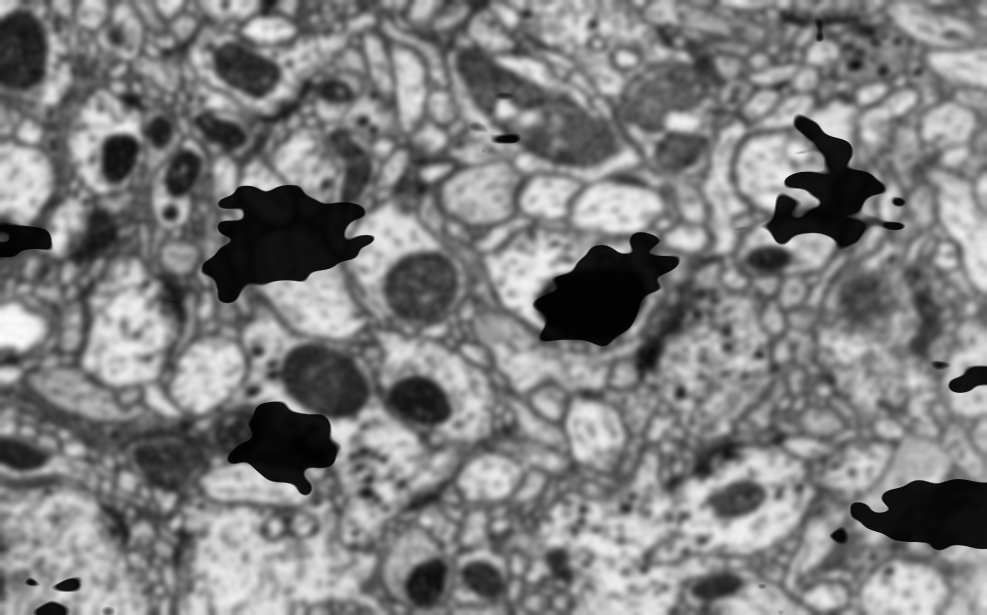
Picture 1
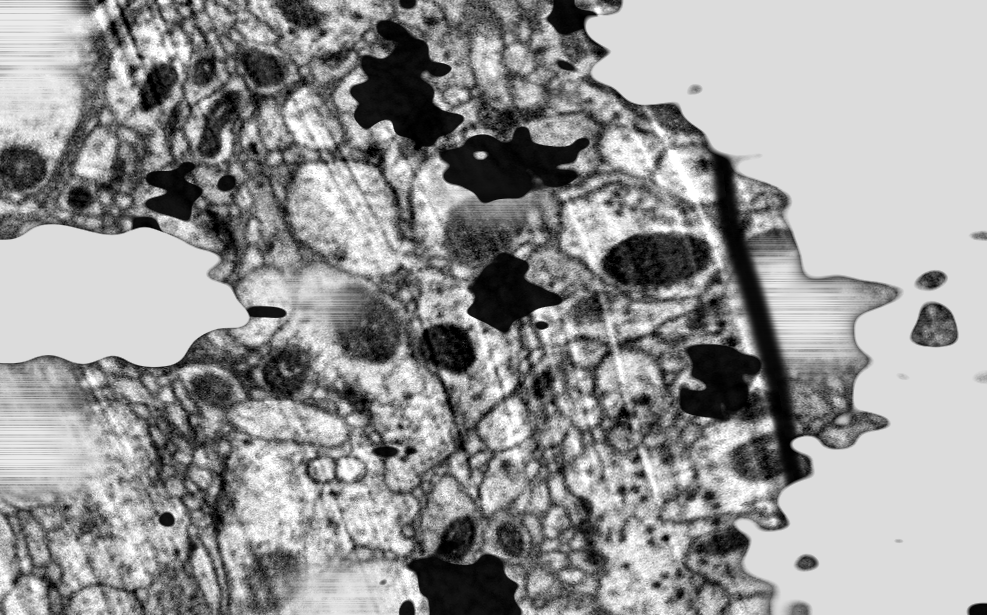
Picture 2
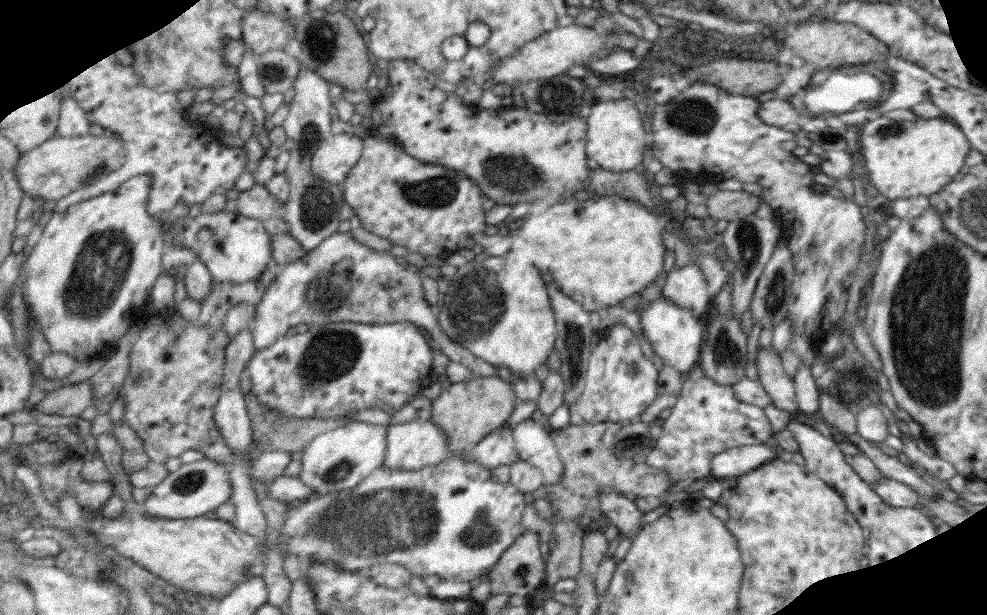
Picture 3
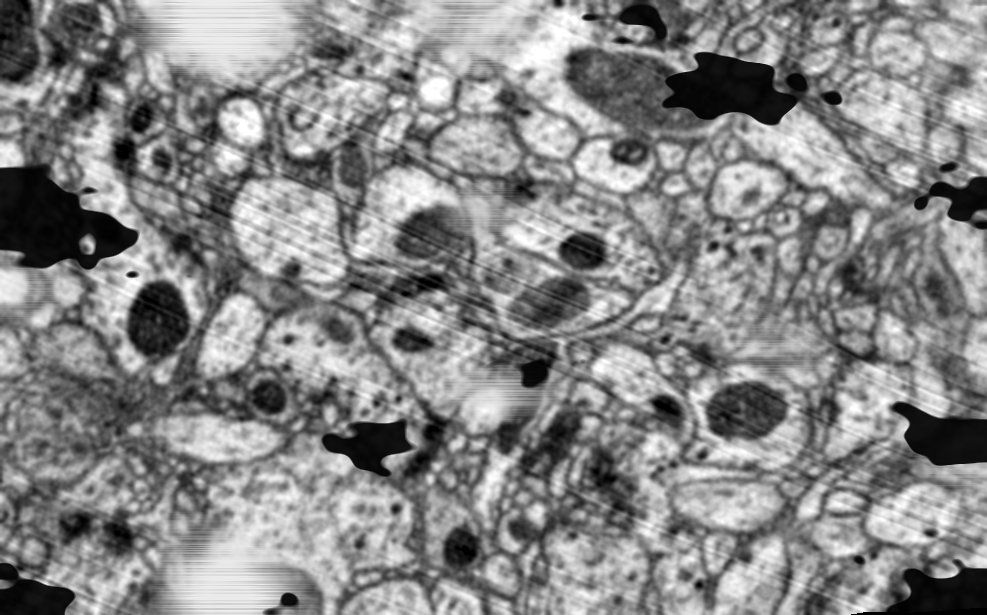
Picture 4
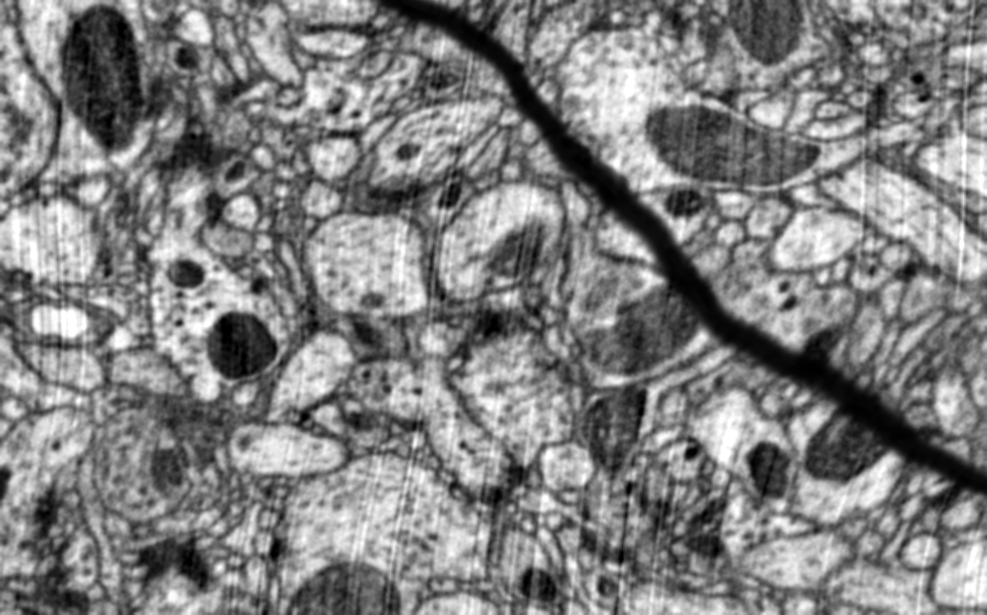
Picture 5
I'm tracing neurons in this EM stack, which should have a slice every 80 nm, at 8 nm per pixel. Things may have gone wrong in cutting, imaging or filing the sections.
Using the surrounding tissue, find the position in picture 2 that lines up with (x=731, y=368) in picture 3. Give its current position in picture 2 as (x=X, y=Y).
(x=257, y=59)

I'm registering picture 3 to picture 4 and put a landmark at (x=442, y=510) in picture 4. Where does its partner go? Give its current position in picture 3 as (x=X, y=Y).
(x=351, y=59)

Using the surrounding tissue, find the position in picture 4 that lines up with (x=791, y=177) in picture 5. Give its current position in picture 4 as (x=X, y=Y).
(x=714, y=126)

